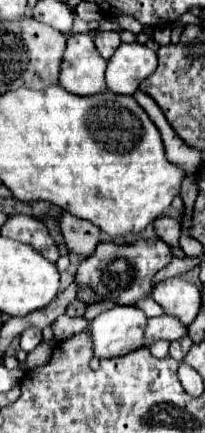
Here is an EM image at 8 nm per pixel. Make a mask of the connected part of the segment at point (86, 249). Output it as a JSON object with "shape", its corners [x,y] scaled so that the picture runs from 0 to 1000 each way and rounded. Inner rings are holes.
{"shape":[[[307,490],[288,522],[298,522],[298,536],[317,545],[327,573],[366,587],[415,591],[415,596],[434,596],[463,582],[473,564],[493,559],[493,550],[483,550],[493,531],[463,517],[444,517],[434,508],[376,503],[337,490]]]}

